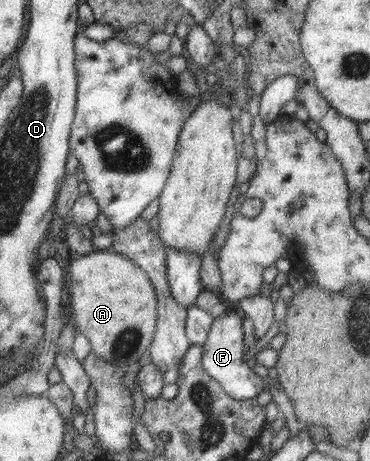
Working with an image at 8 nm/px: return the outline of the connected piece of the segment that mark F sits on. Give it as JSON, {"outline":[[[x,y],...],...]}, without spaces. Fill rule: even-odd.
{"outline":[[[231,309],[214,318],[207,338],[201,345],[202,353],[200,356],[203,370],[235,400],[255,399],[257,394],[263,390],[264,383],[251,368],[247,367],[243,359],[245,347],[243,346],[243,331],[241,329],[242,319]]]}

